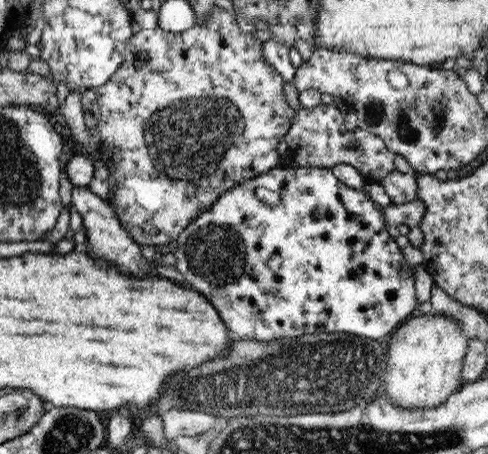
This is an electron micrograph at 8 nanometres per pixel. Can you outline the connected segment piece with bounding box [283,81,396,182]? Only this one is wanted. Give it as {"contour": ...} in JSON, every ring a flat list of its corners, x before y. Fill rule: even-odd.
{"contour":[[285,81,283,89,287,103,296,111,295,119,283,138,289,145,288,159,295,160,298,166,328,169,332,169,337,164,350,164,371,182,381,182,392,170,395,170,396,153,372,132,359,127,347,129,344,124,346,110,338,109,334,104,325,105,322,102,318,106,304,108,299,104,299,92,295,86]]}

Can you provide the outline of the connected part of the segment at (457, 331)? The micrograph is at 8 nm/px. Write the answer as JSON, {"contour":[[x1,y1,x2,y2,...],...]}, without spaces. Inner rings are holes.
{"contour":[[417,312,400,325,385,344,387,346,388,368,385,368,384,388,388,394,387,402,392,405,398,404,395,408,402,408,402,410,437,408,438,405,444,404,452,396,452,390,456,386,460,386,460,384,456,384,456,378,460,378,460,368,463,367,463,358,467,354,468,342,462,333,460,324,452,317]]}

